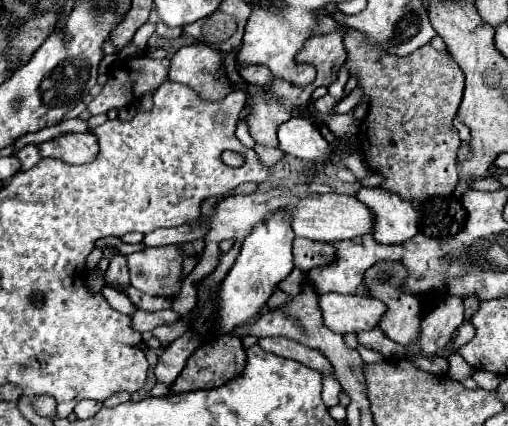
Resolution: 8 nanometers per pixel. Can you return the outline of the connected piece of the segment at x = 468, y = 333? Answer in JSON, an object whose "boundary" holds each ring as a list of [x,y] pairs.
{"boundary":[[[464,321],[464,323],[458,327],[458,335],[456,335],[456,339],[454,339],[452,347],[454,347],[454,349],[458,349],[460,345],[468,343],[468,341],[474,337],[474,333],[476,333],[476,329],[474,329],[468,321]]]}

